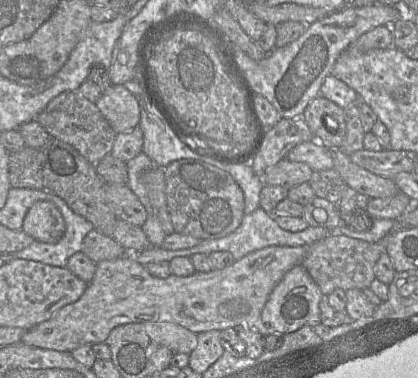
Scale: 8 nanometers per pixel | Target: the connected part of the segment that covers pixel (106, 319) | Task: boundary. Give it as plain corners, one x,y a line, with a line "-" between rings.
269,246
223,269
166,278
152,276
132,255
101,261
80,299
26,330
21,343
71,352
81,345
104,343
114,328
135,322
176,323
196,334
229,328
255,329
271,292
290,269
301,265
308,247

